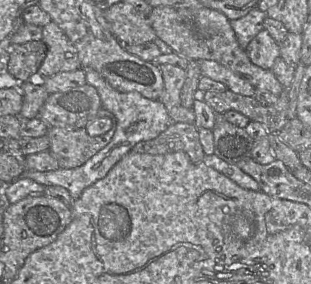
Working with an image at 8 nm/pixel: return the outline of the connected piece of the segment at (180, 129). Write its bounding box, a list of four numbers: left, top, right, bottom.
[131,123,205,163]

